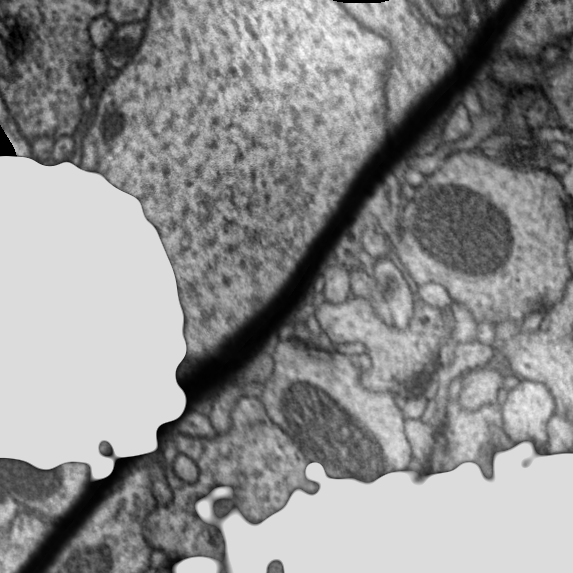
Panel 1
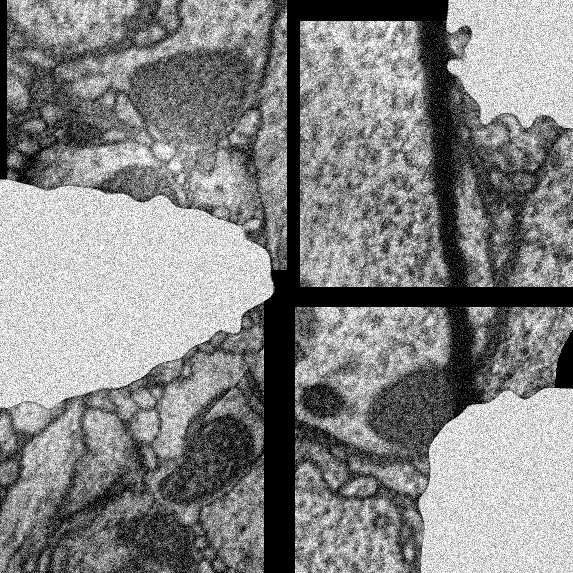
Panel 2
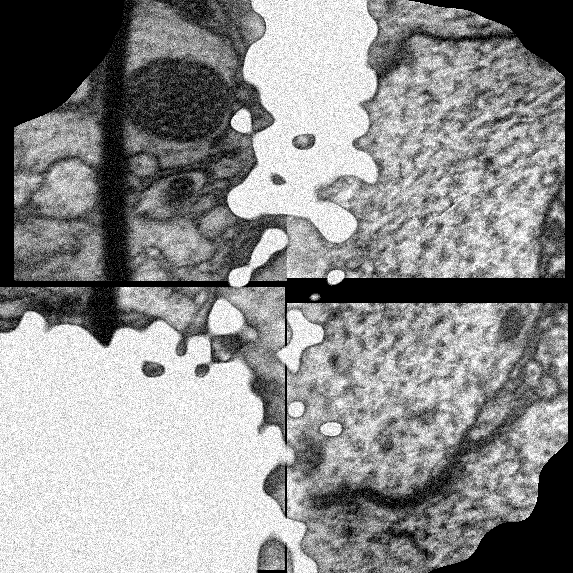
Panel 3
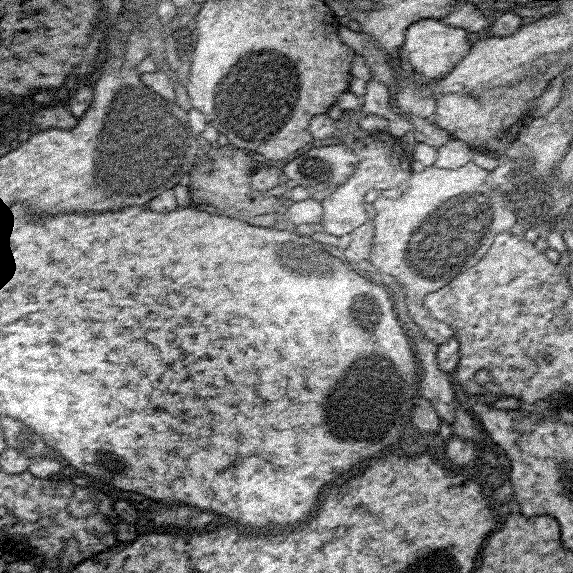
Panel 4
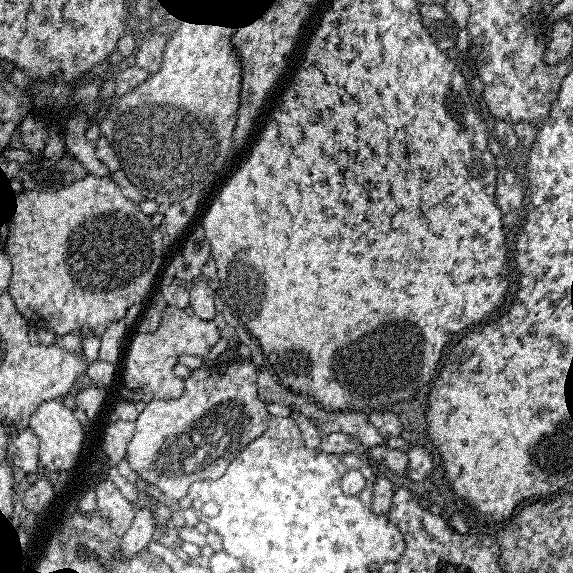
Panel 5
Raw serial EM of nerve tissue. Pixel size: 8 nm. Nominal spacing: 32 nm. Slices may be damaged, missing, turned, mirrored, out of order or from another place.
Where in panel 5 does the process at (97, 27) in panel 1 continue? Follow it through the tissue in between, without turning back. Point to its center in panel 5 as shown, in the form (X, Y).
(457, 9)

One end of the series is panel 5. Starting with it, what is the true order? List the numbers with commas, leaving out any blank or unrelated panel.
5, 1, 3, 4, 2

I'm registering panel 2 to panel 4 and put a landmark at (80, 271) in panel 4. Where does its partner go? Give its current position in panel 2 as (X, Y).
(342, 80)

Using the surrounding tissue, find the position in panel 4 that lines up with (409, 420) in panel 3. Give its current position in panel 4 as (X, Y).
(243, 463)

